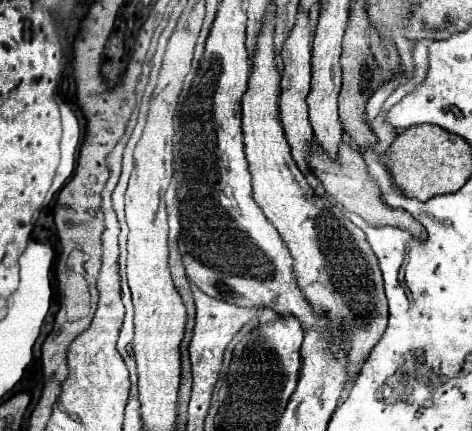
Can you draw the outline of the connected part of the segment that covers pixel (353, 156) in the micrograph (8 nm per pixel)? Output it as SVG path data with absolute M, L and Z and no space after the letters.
M347 143L341 145L339 149L339 161L331 161L321 147L313 145L313 153L309 155L309 165L315 173L315 177L323 183L327 195L331 195L341 207L345 207L351 213L357 213L359 217L363 217L367 223L373 225L391 225L391 227L401 227L405 231L409 231L415 239L425 239L425 229L419 225L417 219L413 219L407 211L389 207L383 199L381 199L381 191L379 187L371 181L371 175L365 167L365 161L361 159L361 153L357 151L357 147L351 147Z

